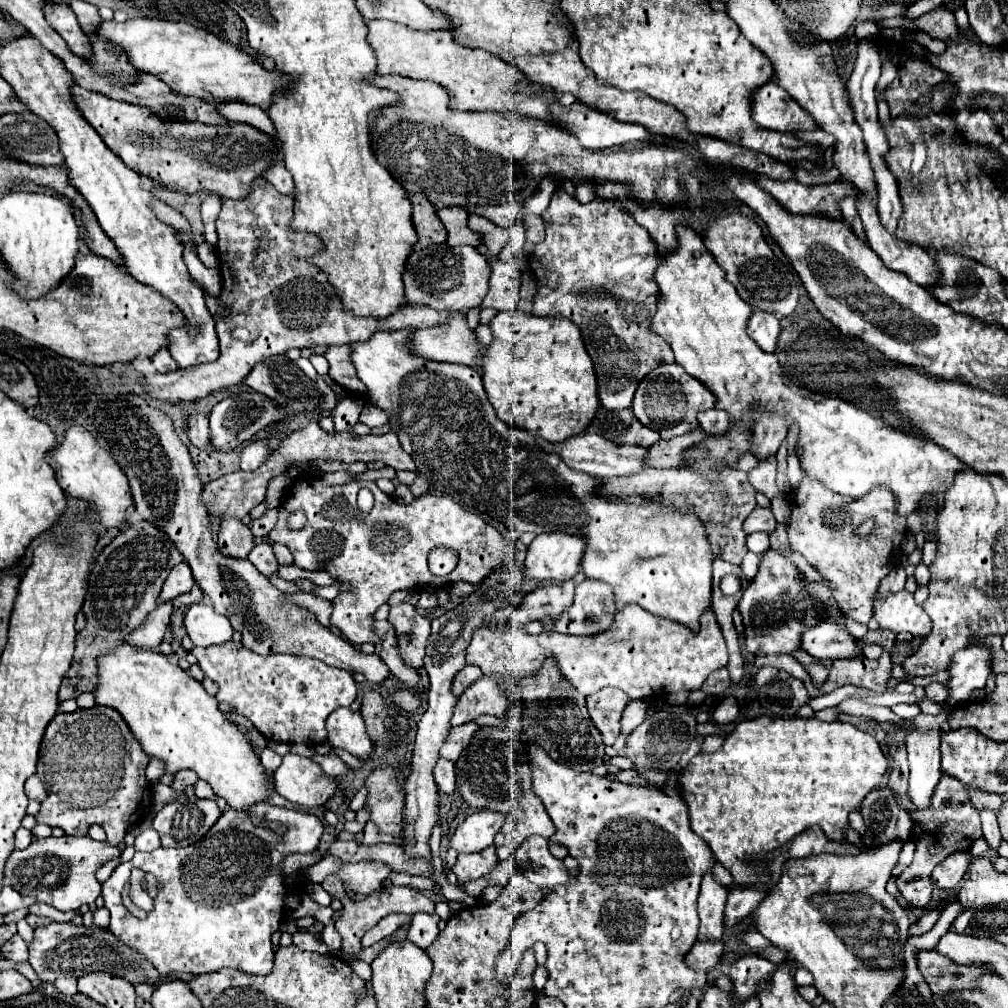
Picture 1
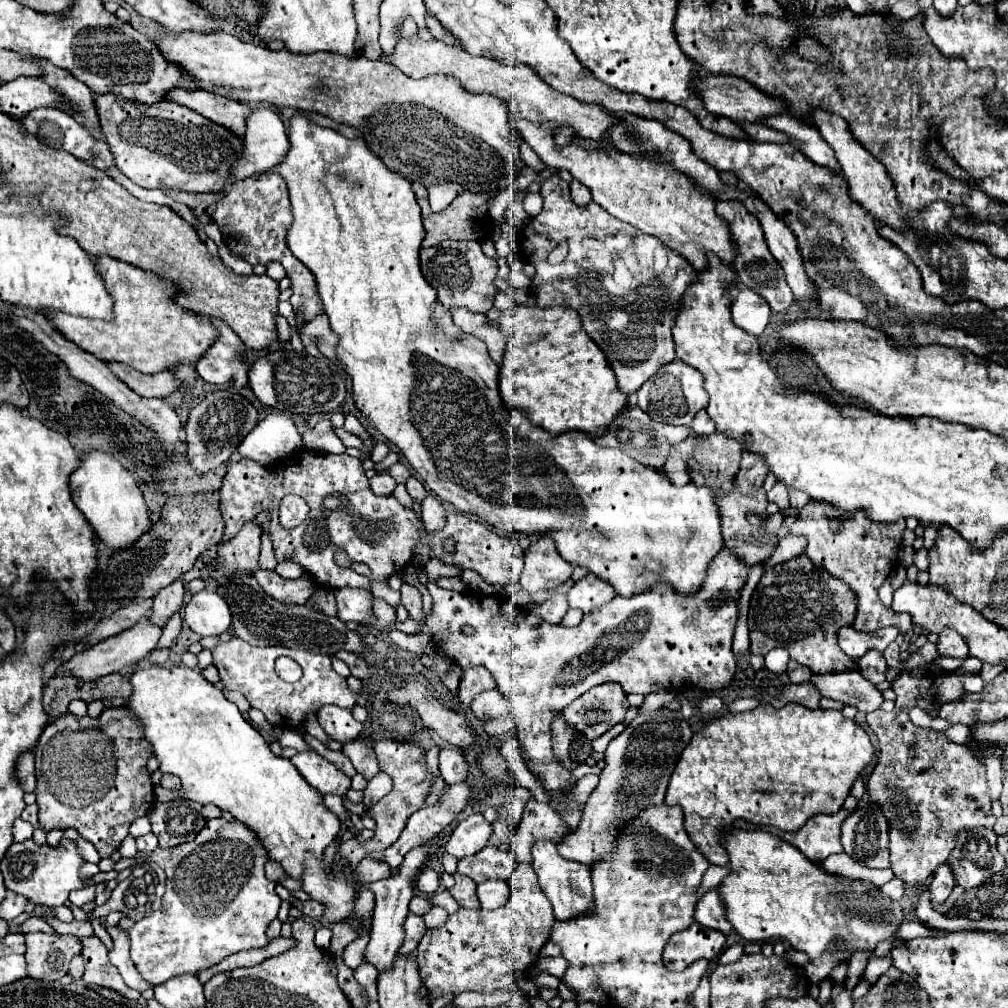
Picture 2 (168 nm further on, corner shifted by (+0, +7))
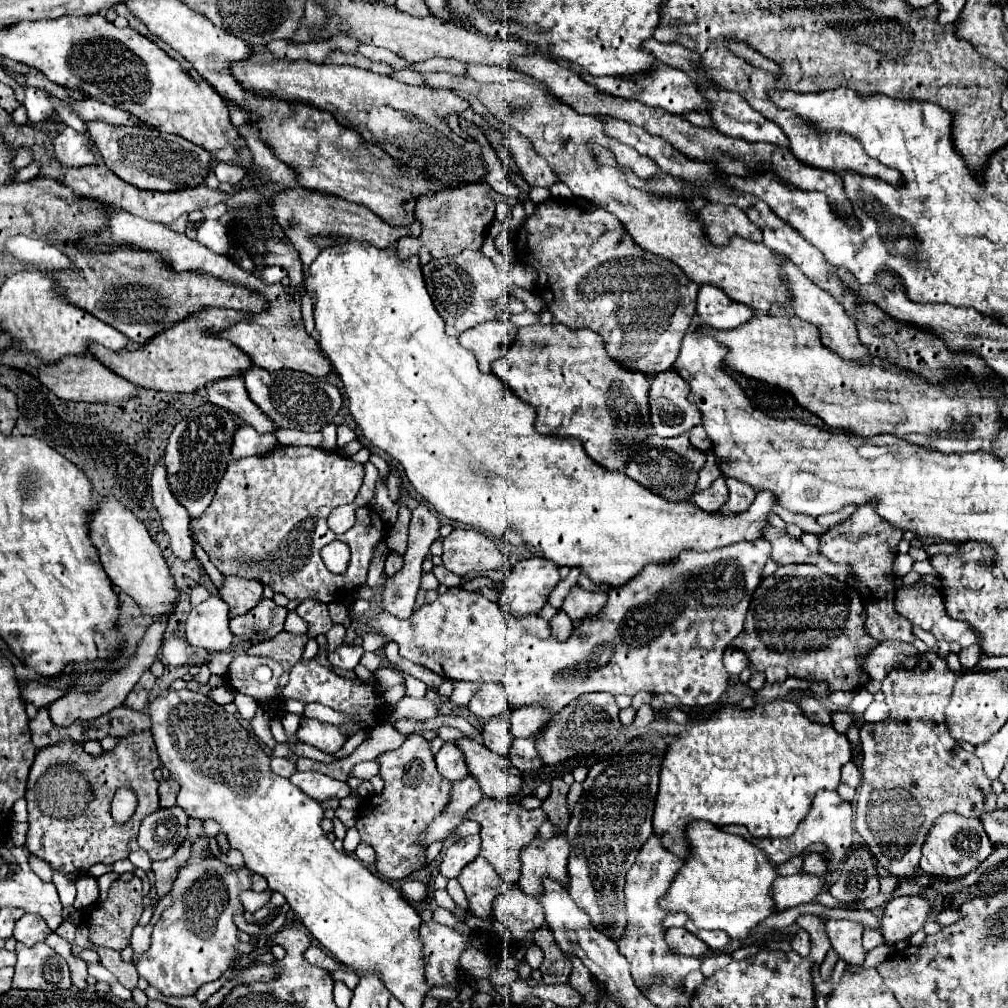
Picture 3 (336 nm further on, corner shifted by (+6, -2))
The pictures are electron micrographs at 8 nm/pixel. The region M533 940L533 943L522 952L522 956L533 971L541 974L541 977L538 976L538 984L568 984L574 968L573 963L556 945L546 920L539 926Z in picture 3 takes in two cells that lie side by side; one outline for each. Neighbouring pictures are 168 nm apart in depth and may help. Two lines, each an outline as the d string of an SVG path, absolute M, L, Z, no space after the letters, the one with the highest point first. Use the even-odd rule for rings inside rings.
M546 920L538 928L538 932L533 937L533 942L543 951L543 963L538 968L538 984L540 986L568 984L573 963L562 949L556 945L555 938L548 928Z
M534 942L529 944L529 947L522 952L522 956L535 972L537 972L541 963L543 963L543 951Z

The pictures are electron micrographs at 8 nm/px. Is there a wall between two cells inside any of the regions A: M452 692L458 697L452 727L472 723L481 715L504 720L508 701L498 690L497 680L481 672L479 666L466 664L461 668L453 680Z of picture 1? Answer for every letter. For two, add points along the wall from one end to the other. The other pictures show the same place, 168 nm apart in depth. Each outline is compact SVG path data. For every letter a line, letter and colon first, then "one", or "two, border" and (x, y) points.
A: two, border (484, 674), (471, 685), (458, 698)

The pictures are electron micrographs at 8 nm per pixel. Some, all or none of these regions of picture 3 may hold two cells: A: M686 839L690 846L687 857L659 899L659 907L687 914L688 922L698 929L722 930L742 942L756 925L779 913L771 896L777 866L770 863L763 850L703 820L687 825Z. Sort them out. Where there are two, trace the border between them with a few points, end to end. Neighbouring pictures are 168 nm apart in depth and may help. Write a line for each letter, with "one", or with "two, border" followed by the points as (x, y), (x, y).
A: one

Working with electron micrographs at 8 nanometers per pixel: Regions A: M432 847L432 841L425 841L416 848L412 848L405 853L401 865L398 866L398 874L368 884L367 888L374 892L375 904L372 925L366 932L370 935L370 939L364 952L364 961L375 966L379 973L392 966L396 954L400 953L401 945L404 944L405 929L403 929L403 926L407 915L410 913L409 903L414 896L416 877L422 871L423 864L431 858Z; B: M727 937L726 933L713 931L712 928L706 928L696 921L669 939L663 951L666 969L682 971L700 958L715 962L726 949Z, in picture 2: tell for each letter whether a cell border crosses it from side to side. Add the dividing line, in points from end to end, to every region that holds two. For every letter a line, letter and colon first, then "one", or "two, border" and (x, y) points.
A: one
B: one

